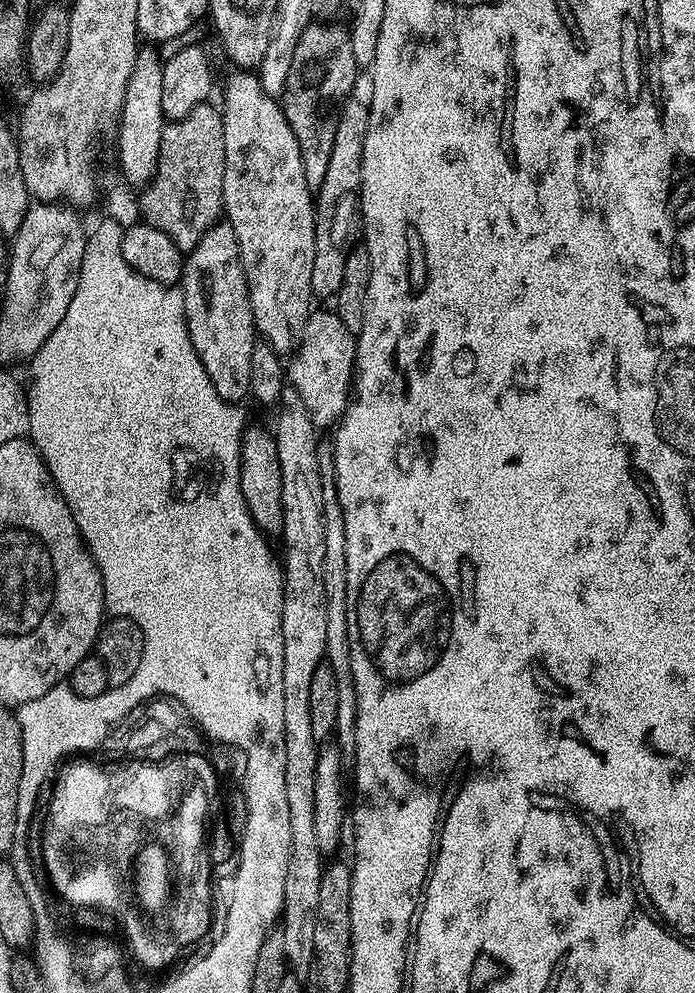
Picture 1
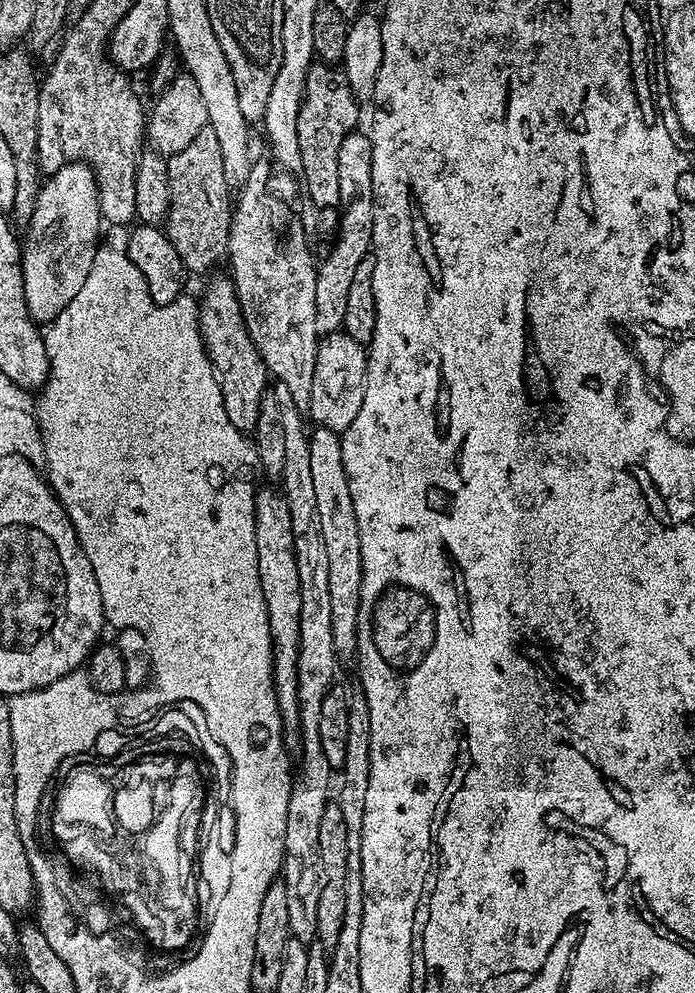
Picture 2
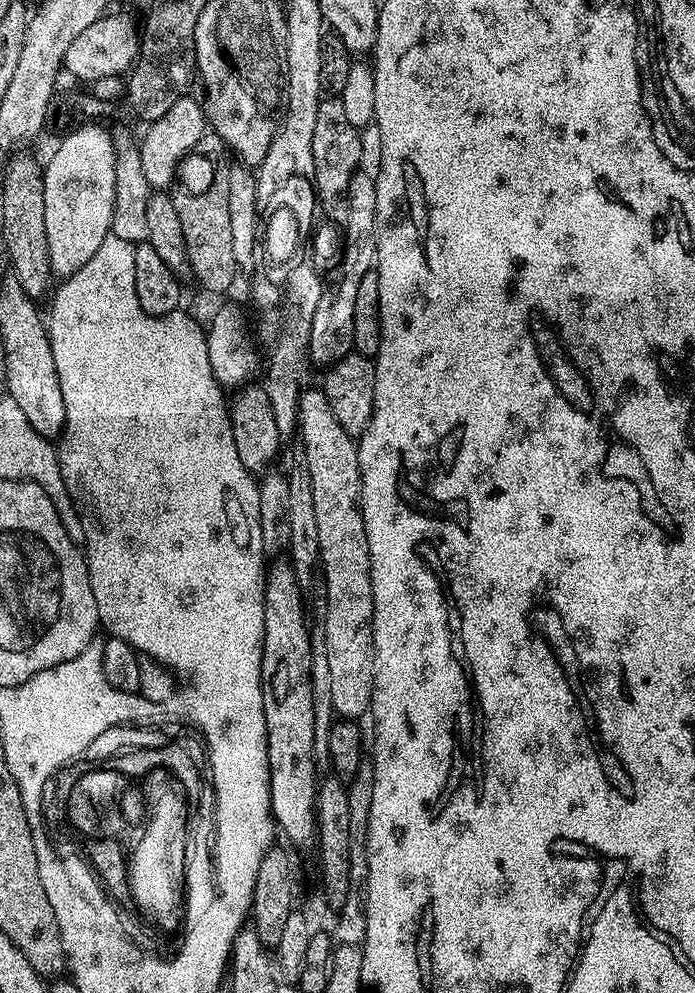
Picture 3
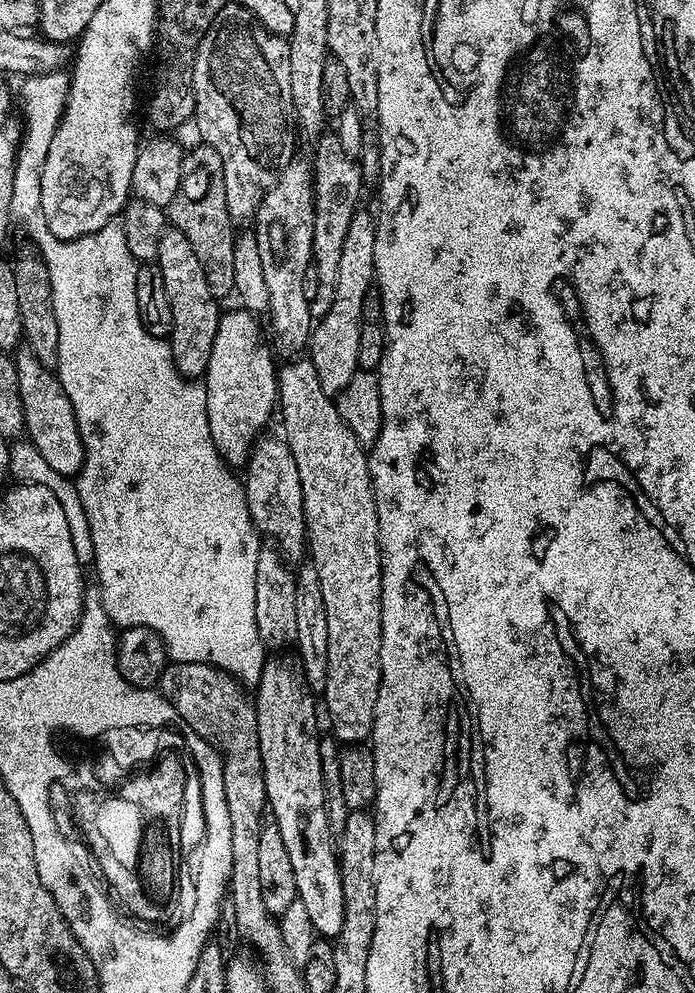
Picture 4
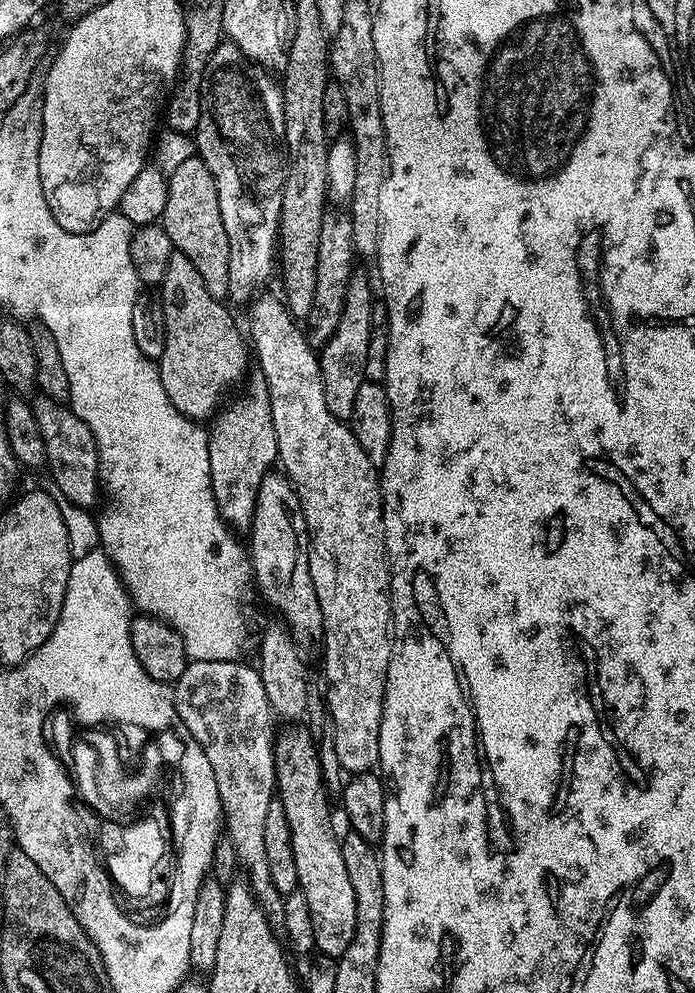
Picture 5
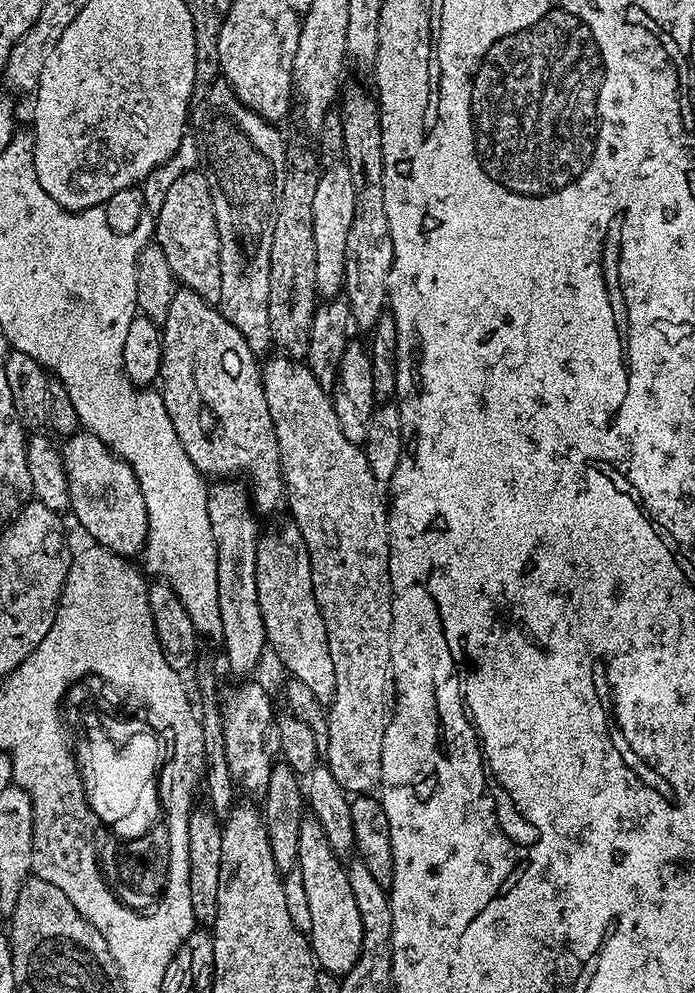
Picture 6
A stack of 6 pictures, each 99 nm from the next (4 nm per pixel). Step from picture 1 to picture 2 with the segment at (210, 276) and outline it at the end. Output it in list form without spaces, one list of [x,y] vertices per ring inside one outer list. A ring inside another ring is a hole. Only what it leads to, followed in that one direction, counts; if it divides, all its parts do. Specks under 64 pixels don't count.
[[[231,275],[215,276],[205,286],[204,297],[201,295],[198,300],[200,337],[208,351],[208,360],[212,363],[218,390],[222,390],[222,406],[226,406],[226,418],[234,422],[238,431],[248,434],[253,431],[258,420],[260,403],[270,386],[270,373],[261,362],[258,350],[246,330]]]

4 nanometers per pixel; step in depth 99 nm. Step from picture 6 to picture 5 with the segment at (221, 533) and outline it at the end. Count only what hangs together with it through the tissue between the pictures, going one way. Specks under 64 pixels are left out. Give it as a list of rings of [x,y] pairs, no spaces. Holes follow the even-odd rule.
[[[260,374],[249,375],[243,388],[244,393],[232,405],[229,403],[227,406],[221,407],[218,415],[211,421],[208,432],[212,493],[224,523],[236,530],[251,529],[258,488],[262,486],[262,478],[273,471],[278,460],[278,438],[274,434],[272,415],[270,414],[270,394],[264,377]]]

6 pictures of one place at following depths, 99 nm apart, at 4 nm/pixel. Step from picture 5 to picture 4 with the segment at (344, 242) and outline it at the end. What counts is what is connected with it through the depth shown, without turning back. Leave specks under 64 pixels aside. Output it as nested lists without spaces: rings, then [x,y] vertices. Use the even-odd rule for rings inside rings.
[[[324,134],[315,141],[316,158],[312,160],[314,175],[314,238],[312,239],[312,264],[314,280],[316,276],[316,292],[311,293],[310,303],[313,317],[325,316],[330,310],[330,302],[334,302],[334,286],[338,278],[338,265],[342,259],[342,242],[346,242],[346,234],[350,231],[350,218],[361,207],[360,191],[366,187],[363,172],[359,163],[346,150],[342,150],[342,142],[335,134]]]

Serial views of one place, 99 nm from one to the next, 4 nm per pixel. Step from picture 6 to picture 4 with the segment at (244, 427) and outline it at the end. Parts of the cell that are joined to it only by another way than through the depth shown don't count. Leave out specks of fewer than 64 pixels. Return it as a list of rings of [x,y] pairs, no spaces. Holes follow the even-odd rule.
[[[171,226],[165,227],[162,238],[158,238],[158,254],[154,263],[160,269],[162,286],[166,286],[166,298],[170,302],[172,360],[181,376],[203,377],[210,362],[210,346],[214,346],[214,334],[218,334],[218,322],[222,315],[222,308],[216,305],[219,303],[210,294],[204,264],[198,262],[198,254],[194,254],[194,246],[190,246],[186,234]]]

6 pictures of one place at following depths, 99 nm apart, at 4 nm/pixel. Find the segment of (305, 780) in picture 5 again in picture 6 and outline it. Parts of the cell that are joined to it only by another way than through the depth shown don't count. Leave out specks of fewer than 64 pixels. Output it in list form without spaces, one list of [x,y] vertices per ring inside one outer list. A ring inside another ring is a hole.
[[[306,818],[300,823],[298,858],[298,870],[302,874],[302,884],[306,886],[306,898],[310,901],[312,953],[323,971],[343,977],[355,969],[365,951],[362,914],[358,910],[358,902],[354,902],[354,890],[350,890],[348,868],[343,864],[345,861],[331,848],[315,818]]]

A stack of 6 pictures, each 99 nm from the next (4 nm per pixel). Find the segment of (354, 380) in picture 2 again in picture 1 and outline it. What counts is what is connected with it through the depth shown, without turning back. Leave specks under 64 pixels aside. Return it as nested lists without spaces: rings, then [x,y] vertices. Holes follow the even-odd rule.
[[[335,310],[309,312],[304,332],[300,335],[299,345],[291,360],[292,365],[289,363],[286,368],[287,379],[290,387],[298,390],[302,402],[306,402],[306,410],[314,426],[318,430],[324,430],[339,425],[354,388],[356,336],[346,330],[342,318],[338,318]]]

